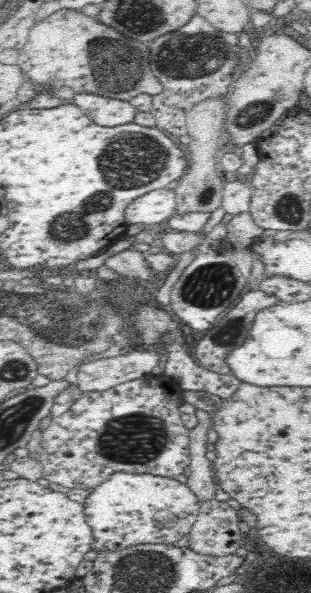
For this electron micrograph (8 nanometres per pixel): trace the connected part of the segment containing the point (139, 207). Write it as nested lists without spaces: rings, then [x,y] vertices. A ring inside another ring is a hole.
[[[166,187],[148,192],[131,200],[123,212],[123,221],[130,224],[144,224],[152,228],[175,214],[175,193]]]

